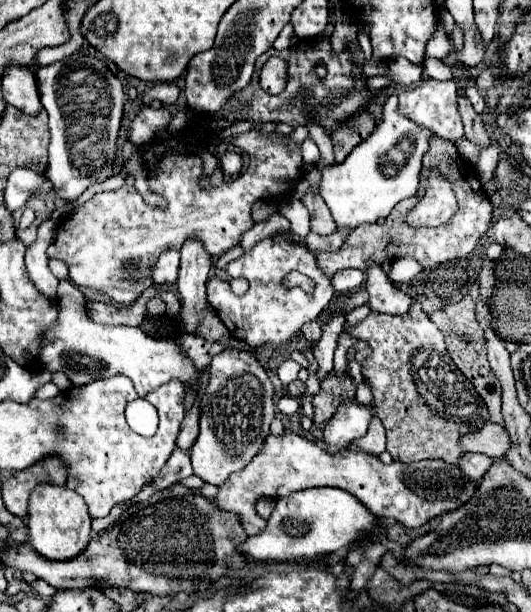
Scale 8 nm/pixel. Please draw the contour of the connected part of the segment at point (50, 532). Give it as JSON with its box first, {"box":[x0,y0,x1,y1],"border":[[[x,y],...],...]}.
{"box":[28,483,90,561],"border":[[[42,483],[30,493],[28,509],[28,543],[48,559],[66,561],[80,555],[90,541],[90,515],[86,503],[78,493],[66,489],[66,485]]]}

